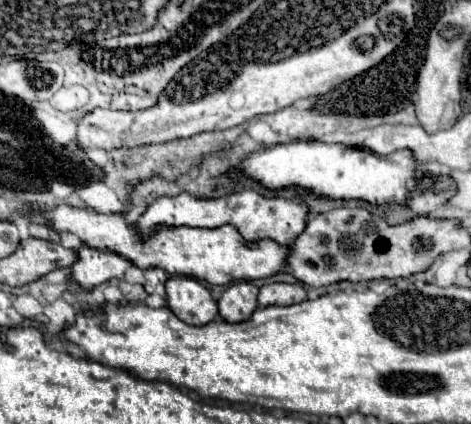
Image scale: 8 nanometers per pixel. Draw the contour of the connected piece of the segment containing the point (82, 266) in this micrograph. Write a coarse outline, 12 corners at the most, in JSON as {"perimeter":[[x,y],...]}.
{"perimeter":[[80,247],[72,279],[92,289],[124,279],[132,261],[106,249]]}

